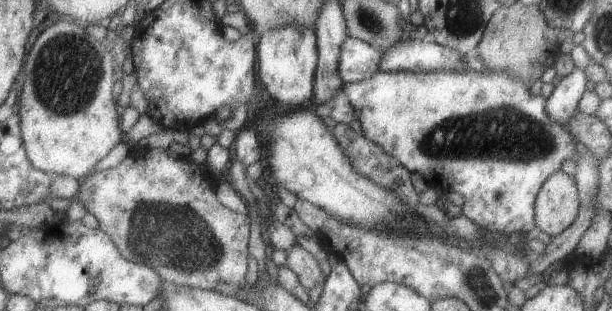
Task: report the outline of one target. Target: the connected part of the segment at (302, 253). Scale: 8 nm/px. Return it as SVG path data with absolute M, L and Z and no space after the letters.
M299 243L293 246L288 252L288 260L286 265L289 266L301 279L301 283L309 291L317 285L317 283L326 283L327 276L323 275L321 265L317 259L306 249L301 247Z

